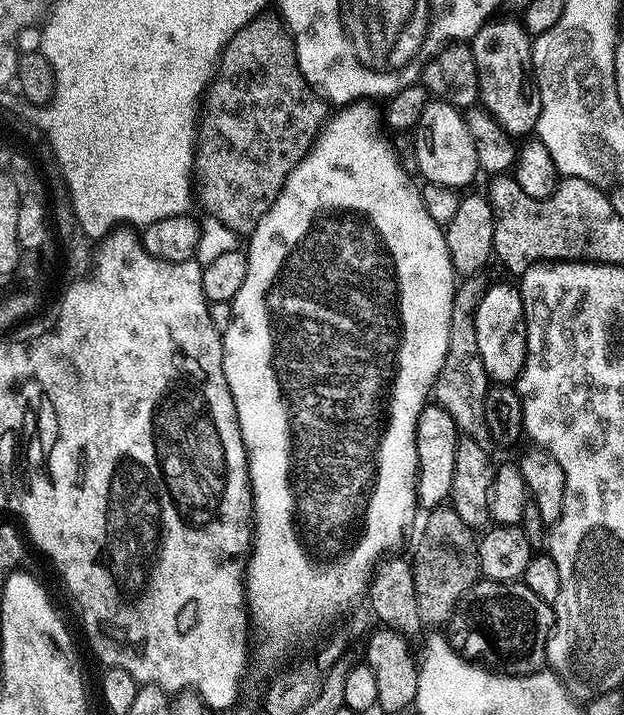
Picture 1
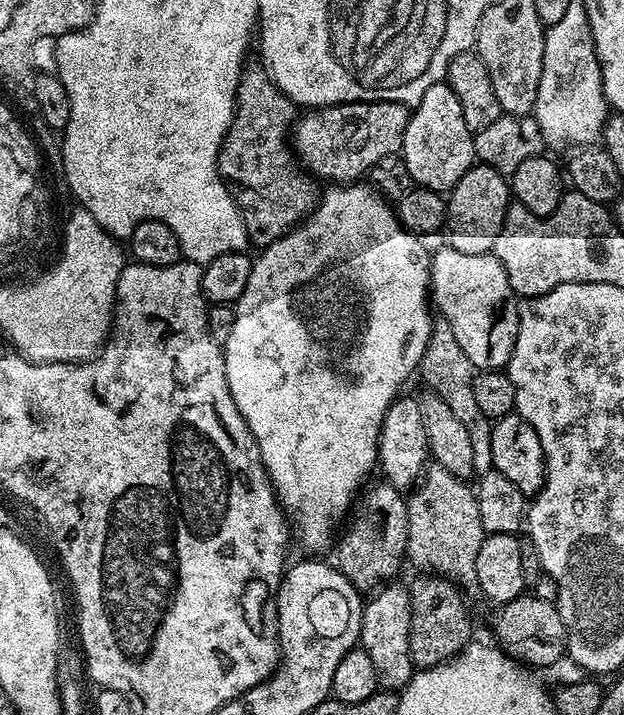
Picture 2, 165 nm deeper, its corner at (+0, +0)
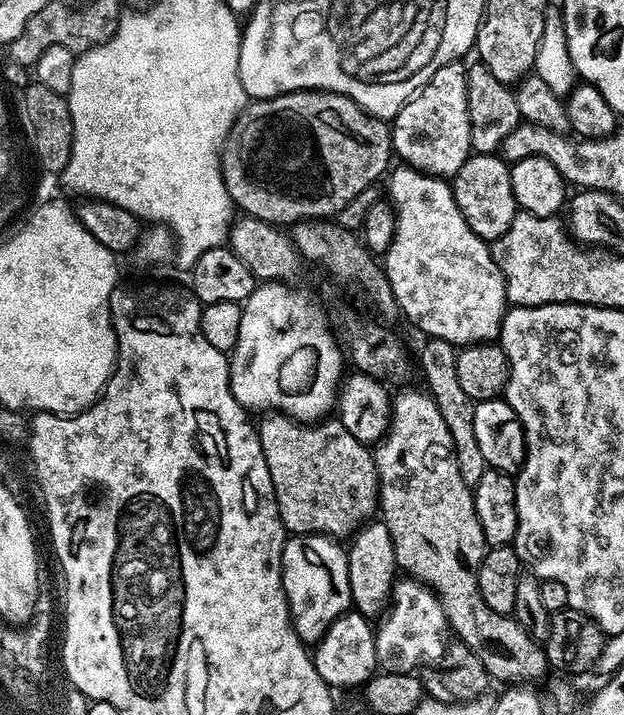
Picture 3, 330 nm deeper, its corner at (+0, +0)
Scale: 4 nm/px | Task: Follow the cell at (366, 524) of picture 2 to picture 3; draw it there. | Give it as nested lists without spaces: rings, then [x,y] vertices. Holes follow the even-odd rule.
[[[277,411],[261,416],[262,454],[274,482],[278,514],[289,533],[348,538],[377,515],[380,479],[369,445],[358,442],[339,422],[301,422]]]

